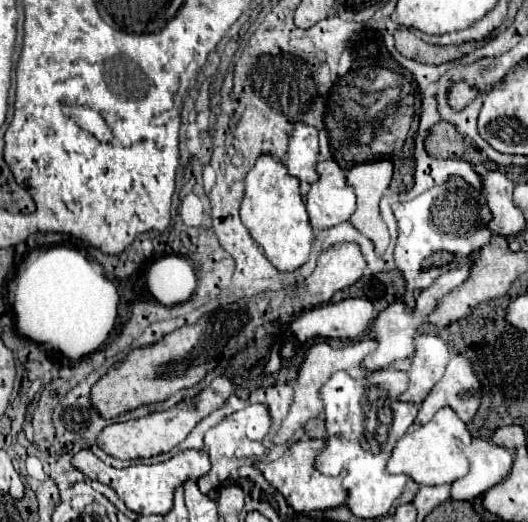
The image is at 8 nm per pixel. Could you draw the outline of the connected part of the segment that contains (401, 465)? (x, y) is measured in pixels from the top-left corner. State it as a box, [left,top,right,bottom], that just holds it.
[387,406,469,486]

